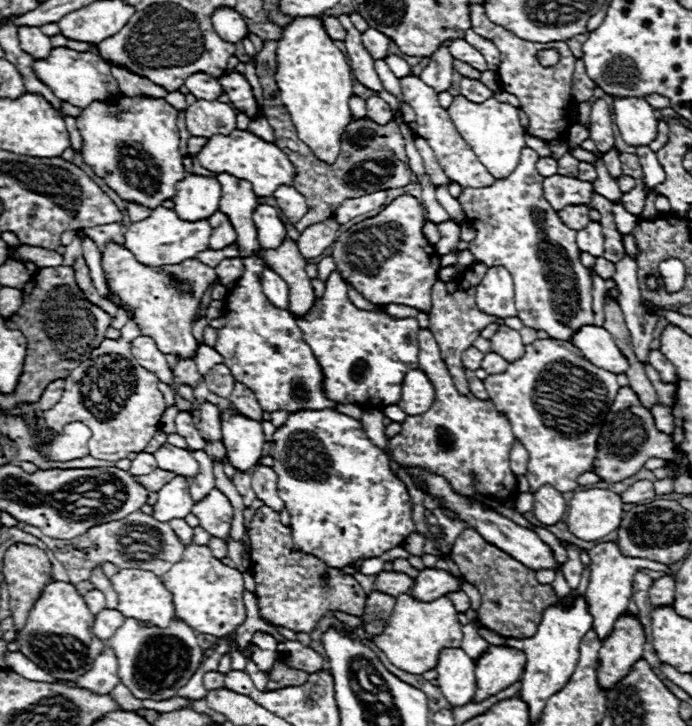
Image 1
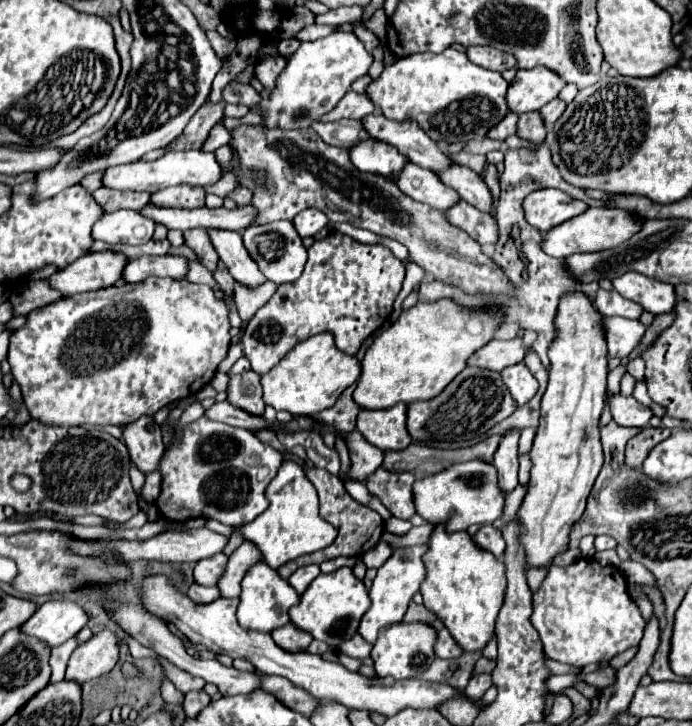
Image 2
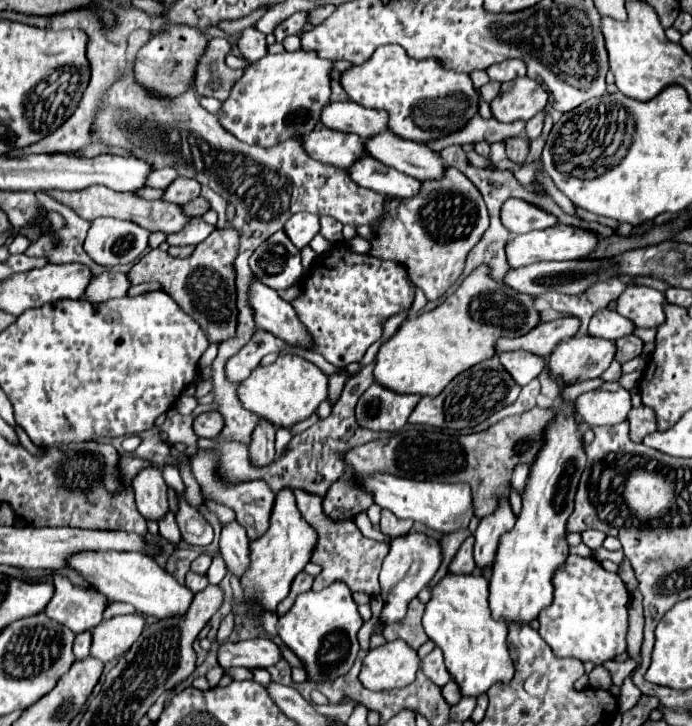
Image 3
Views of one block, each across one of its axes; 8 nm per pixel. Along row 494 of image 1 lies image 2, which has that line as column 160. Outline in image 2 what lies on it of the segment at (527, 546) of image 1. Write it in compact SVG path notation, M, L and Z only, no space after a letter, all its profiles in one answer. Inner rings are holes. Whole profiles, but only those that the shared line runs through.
M144 416L128 426L124 426L124 442L128 446L134 466L142 474L158 470L158 464L164 454L160 426L154 424L150 416Z

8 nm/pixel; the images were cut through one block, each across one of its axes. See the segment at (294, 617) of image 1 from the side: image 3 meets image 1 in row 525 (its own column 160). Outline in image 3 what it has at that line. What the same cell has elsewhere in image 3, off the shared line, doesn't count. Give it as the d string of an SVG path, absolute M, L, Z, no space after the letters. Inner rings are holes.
M234 228L214 230L206 240L202 240L192 256L172 258L168 252L150 250L138 264L132 266L130 282L160 282L164 292L168 292L184 312L188 312L204 330L210 342L222 342L234 336L236 330L236 288L234 288L234 266L232 260L238 252L238 232Z

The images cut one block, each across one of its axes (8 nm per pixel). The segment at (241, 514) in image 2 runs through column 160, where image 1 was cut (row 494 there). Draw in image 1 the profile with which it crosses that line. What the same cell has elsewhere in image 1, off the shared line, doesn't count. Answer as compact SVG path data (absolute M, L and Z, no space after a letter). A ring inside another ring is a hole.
M418 330L418 344L420 344L420 370L430 378L434 390L436 390L436 400L432 404L432 408L424 414L418 416L408 416L406 422L402 424L402 432L396 434L394 438L386 438L384 434L384 426L380 426L380 410L364 410L360 424L366 430L366 434L370 436L372 444L378 444L378 448L384 448L384 452L388 456L392 456L402 468L426 468L432 474L438 474L442 478L446 478L450 482L450 486L454 488L454 492L462 494L462 496L474 496L476 492L480 494L490 494L494 498L498 498L500 502L510 500L516 494L516 476L510 470L510 448L514 444L514 436L510 430L510 424L504 416L498 414L498 410L494 408L492 402L486 400L478 400L472 392L468 392L466 396L462 396L456 386L454 380L448 372L448 366L444 364L442 356L440 356L440 348L438 342L434 340L430 330Z

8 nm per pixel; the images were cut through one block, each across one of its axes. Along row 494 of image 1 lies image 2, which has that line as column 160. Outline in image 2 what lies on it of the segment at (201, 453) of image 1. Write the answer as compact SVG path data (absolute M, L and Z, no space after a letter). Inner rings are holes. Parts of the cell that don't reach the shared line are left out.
M172 186L152 194L152 202L164 208L202 208L204 188L202 186Z

